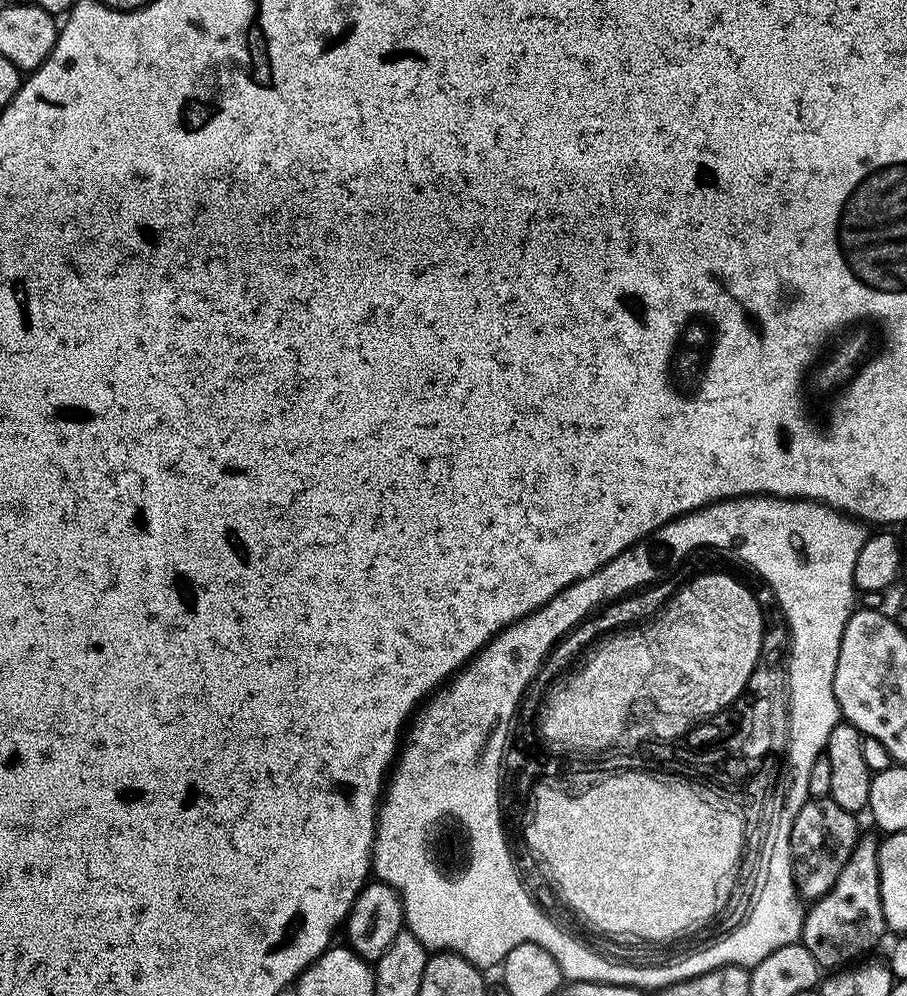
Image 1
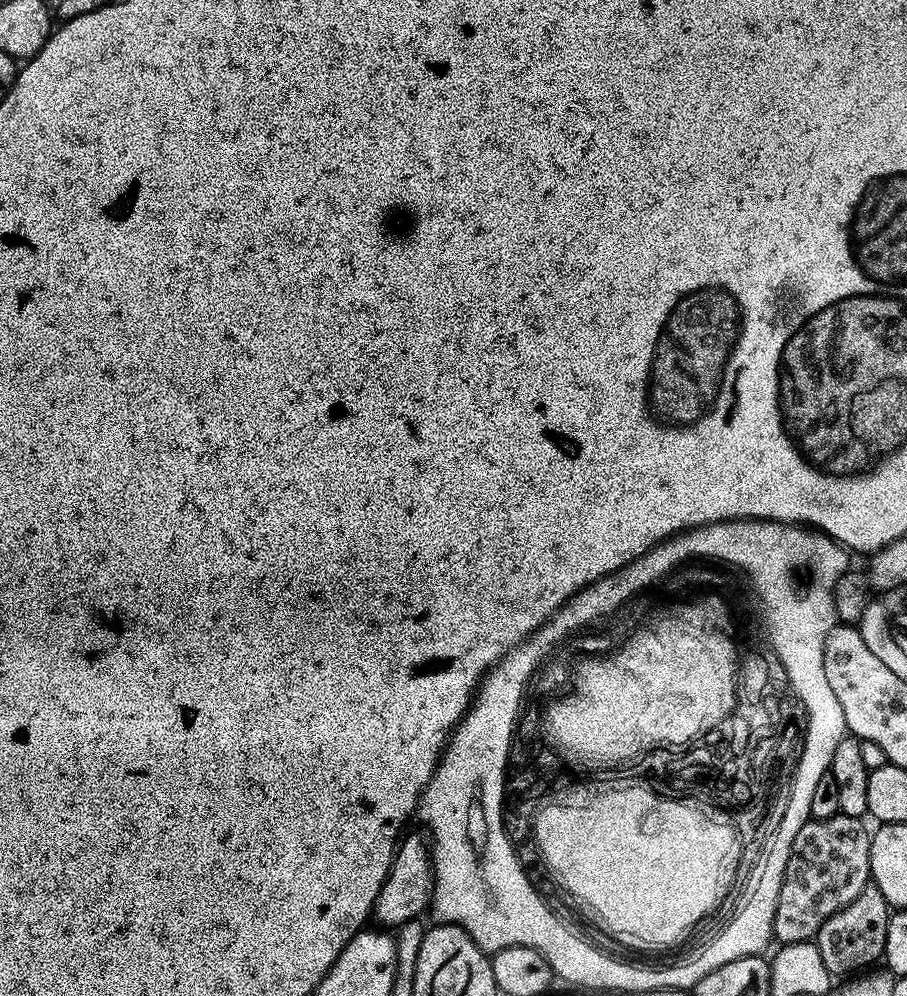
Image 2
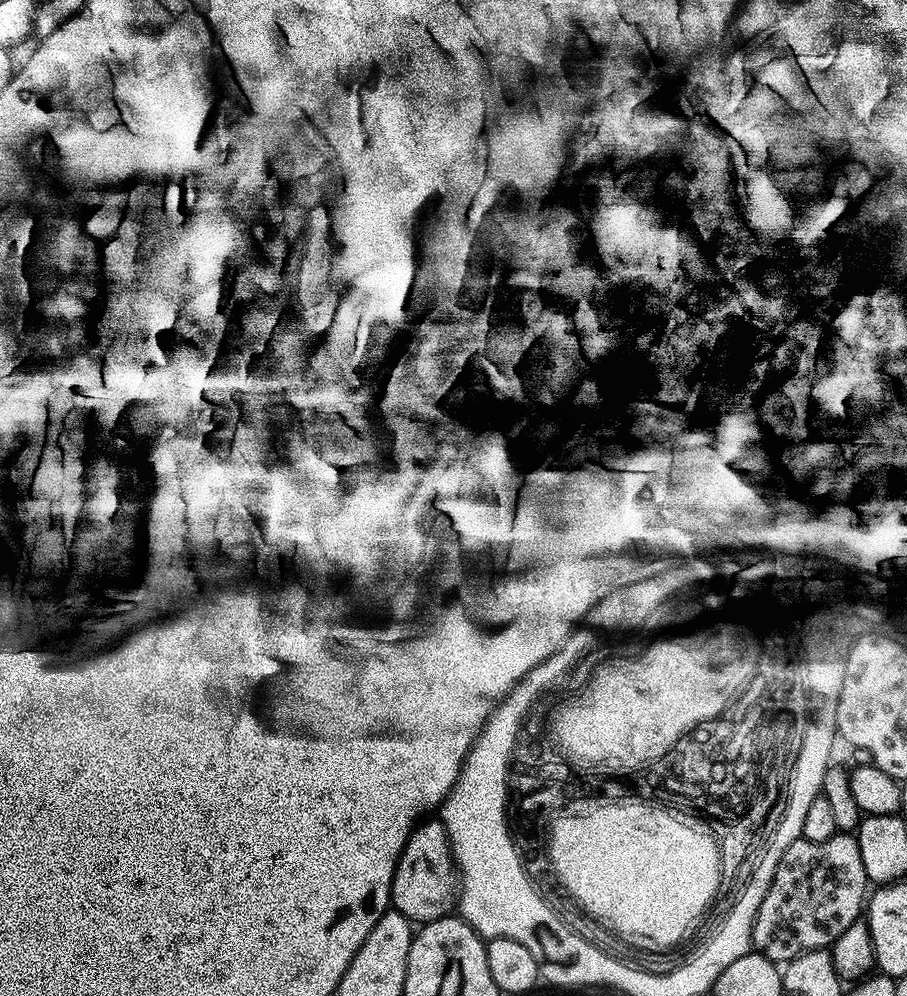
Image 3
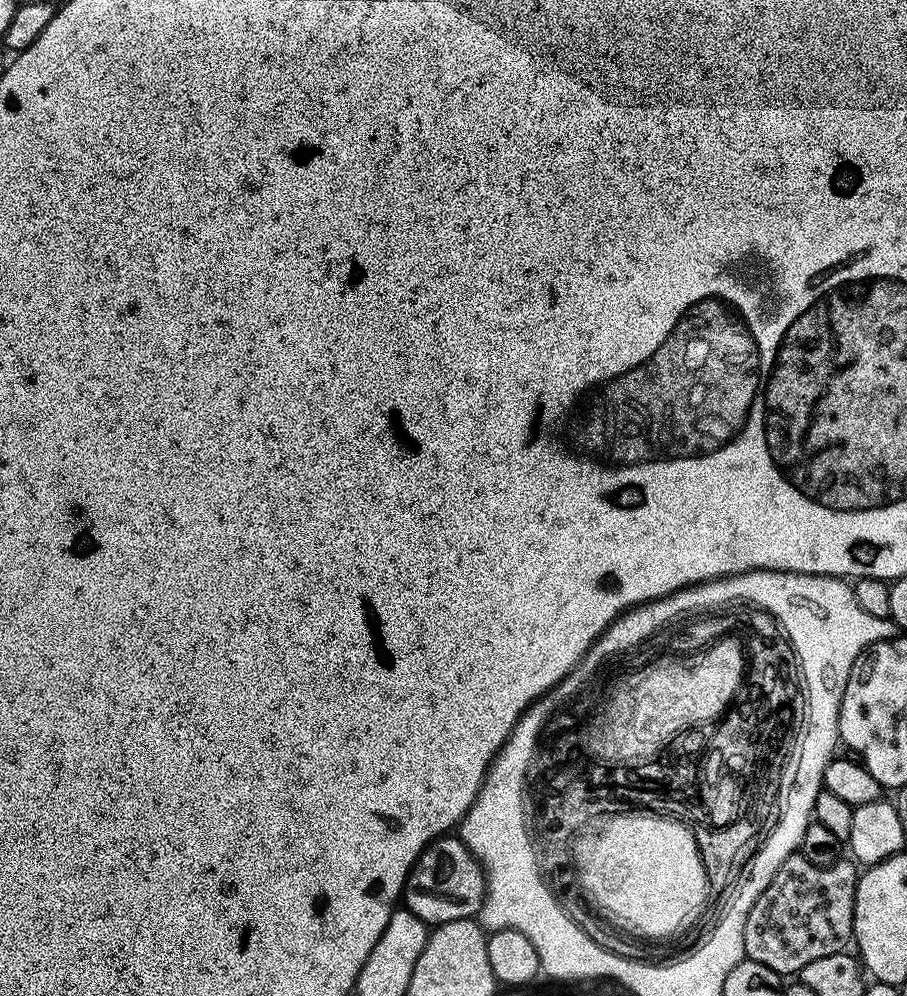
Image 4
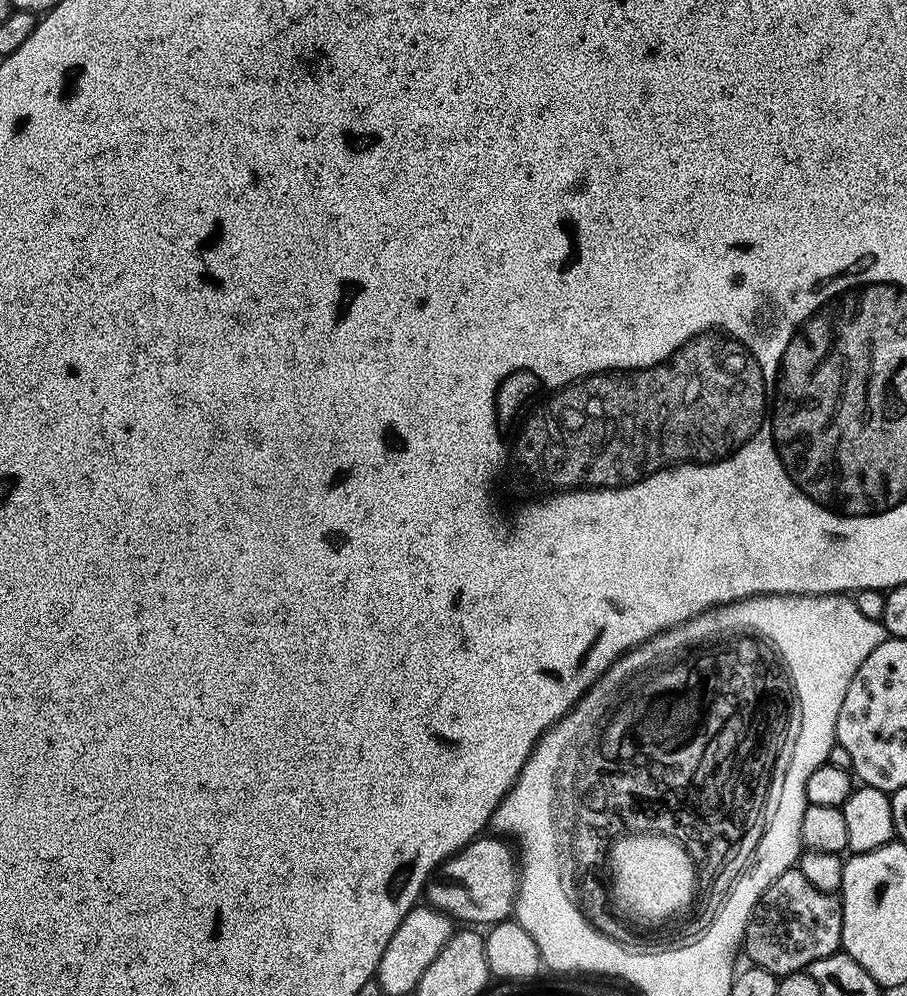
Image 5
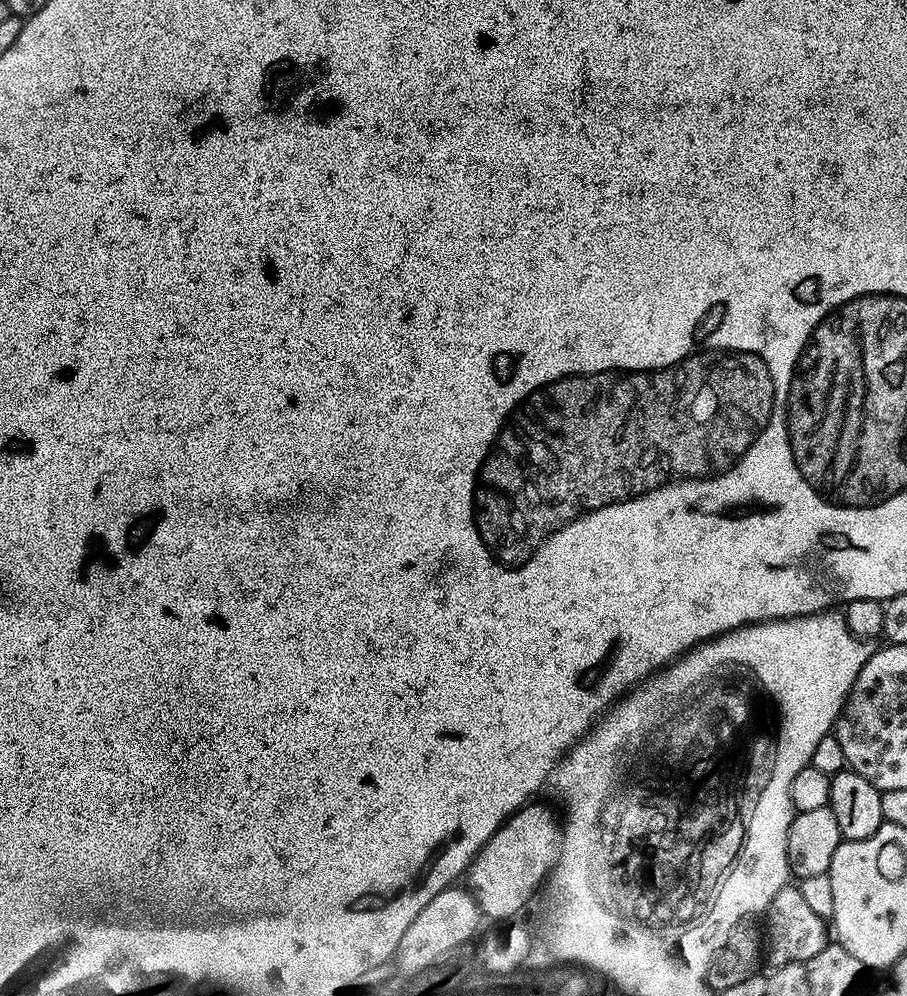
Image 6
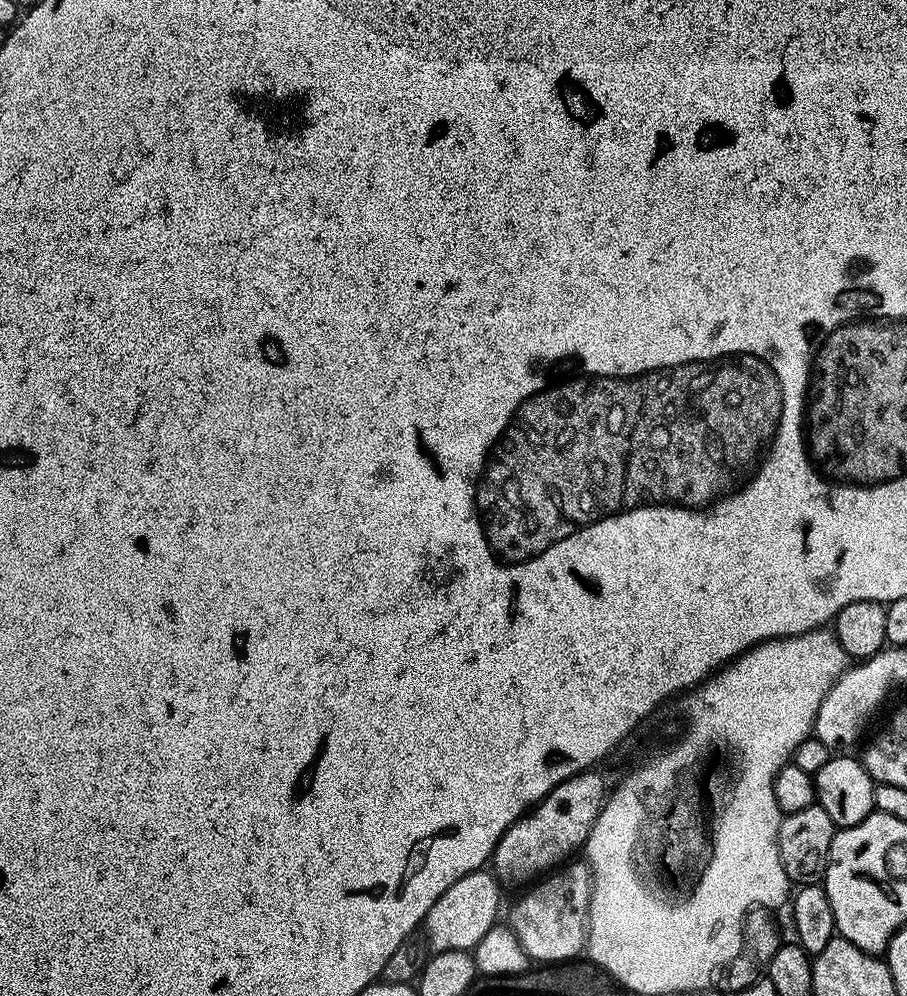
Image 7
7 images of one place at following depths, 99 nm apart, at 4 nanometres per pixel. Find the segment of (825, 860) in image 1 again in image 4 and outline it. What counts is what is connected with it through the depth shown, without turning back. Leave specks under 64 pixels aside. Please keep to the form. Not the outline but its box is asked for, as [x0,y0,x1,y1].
[745,854,857,978]

